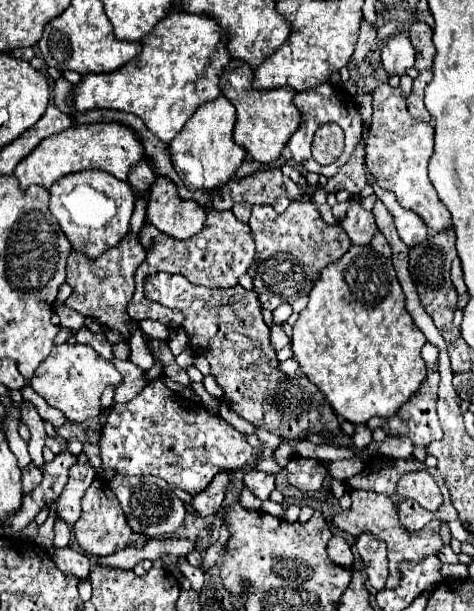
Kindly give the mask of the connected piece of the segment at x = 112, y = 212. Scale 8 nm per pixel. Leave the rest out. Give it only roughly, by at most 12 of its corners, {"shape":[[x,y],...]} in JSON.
{"shape":[[64,176],[50,212],[72,248],[98,258],[128,234],[130,184]]}

